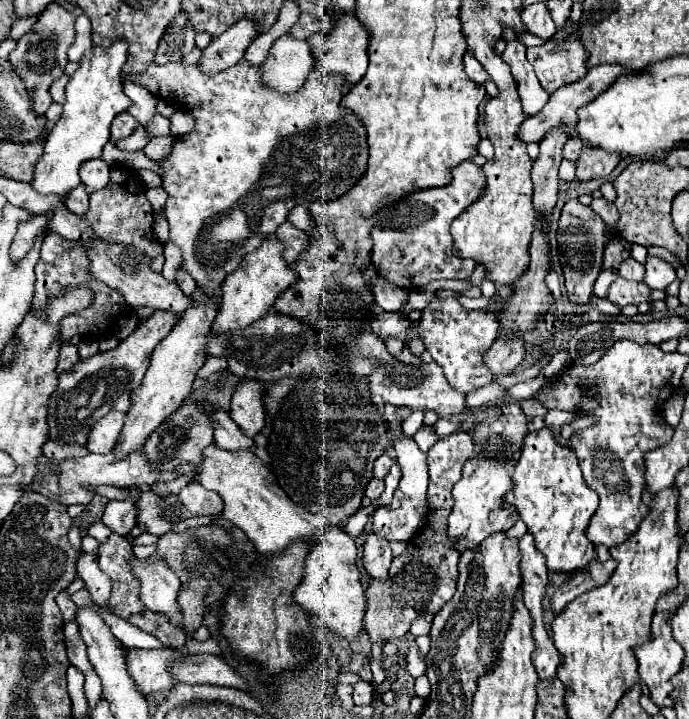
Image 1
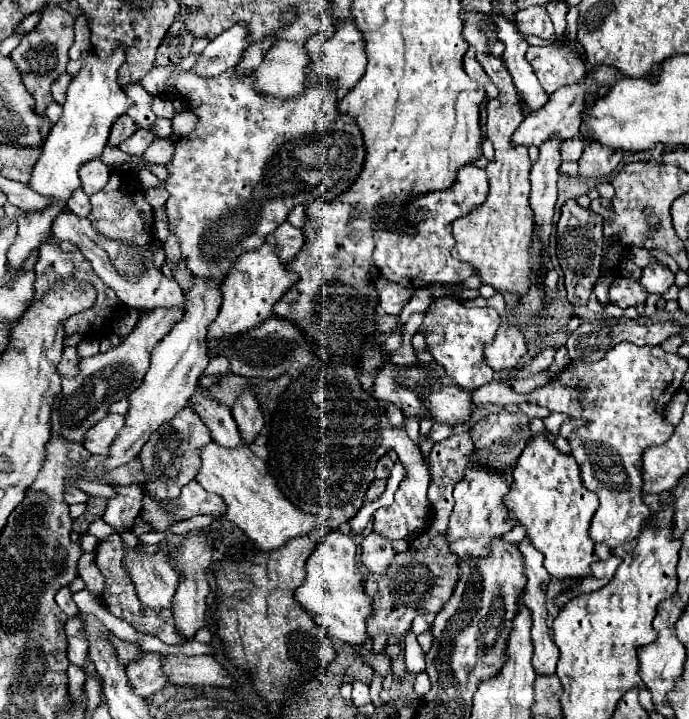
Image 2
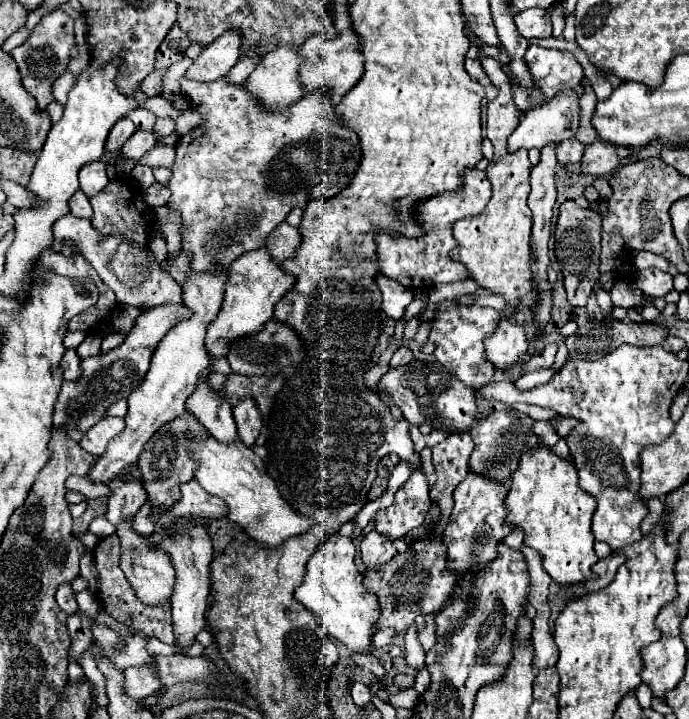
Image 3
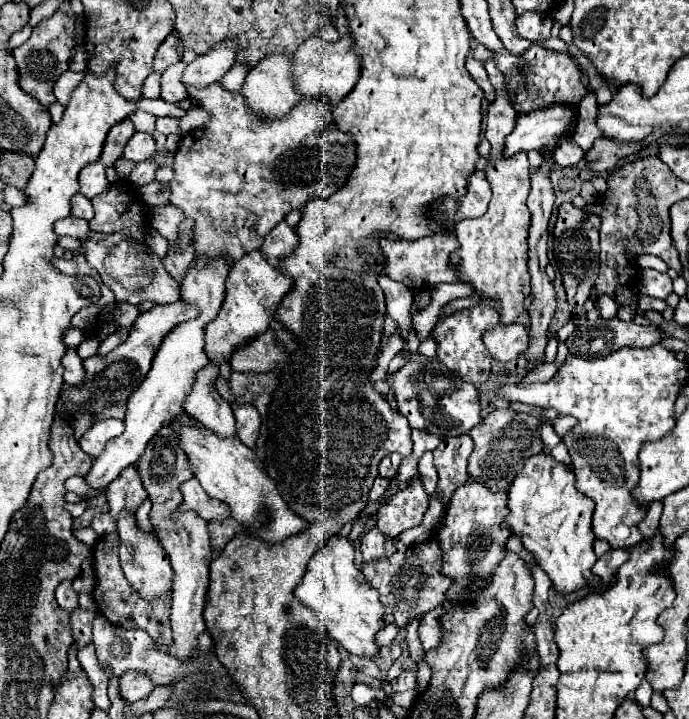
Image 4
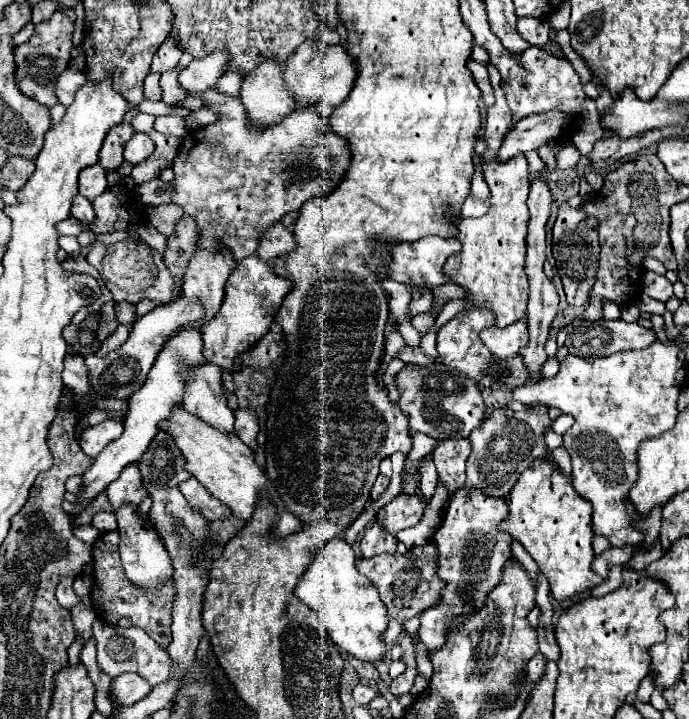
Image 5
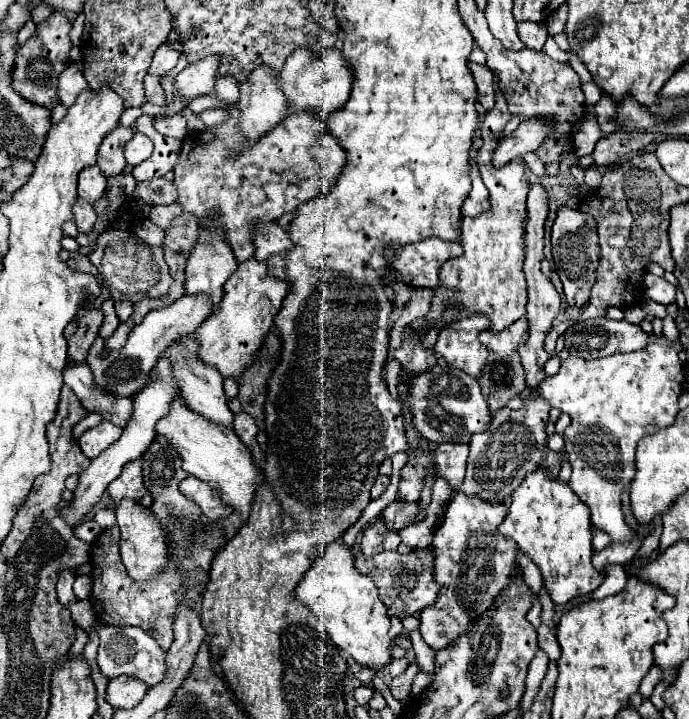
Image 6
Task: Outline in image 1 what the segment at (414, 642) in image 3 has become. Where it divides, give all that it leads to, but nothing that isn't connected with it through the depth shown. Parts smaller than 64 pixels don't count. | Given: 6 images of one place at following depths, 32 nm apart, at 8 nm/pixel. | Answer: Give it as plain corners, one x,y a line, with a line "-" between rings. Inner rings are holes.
410,640
410,650
408,650
408,656
406,656
406,668
414,678
420,678
420,676
426,674
424,660
418,656
418,646
414,644
414,640

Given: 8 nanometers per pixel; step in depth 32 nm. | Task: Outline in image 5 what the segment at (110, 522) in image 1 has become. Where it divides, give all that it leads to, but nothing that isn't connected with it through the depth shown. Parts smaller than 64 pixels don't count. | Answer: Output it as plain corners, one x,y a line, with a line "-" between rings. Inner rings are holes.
136,464
126,466
122,470
122,474
112,484
108,484
106,494
108,494
108,500
112,504
112,512
118,512
124,504
130,504
136,508
148,494
146,488
142,486
138,466

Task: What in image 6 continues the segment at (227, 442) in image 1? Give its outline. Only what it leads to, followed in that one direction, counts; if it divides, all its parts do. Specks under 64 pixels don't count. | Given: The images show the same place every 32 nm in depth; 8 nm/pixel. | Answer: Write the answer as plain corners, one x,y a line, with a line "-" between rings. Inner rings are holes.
172,346
168,350
168,354
170,354
172,362
174,362
176,380
180,384
182,398
184,398
186,406
192,412
198,412
200,416
204,416
206,420
210,420
212,424
218,424
218,426
224,426
224,428
232,428
234,414
228,408
228,404
226,404
226,394
222,390
222,376
220,376
220,372
216,368
212,368
212,366
206,366
200,360
190,360
188,354
180,346

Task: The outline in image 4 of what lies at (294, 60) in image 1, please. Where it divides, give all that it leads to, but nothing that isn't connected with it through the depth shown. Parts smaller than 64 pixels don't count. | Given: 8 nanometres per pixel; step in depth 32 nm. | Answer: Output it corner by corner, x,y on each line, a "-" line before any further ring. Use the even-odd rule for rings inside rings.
276,52
272,56
266,56
246,76
244,86
242,86
242,94
246,96
248,106
256,114
268,116
268,118
284,116
292,106
296,106
302,100
300,94
296,92
296,88
292,88
292,54
290,52

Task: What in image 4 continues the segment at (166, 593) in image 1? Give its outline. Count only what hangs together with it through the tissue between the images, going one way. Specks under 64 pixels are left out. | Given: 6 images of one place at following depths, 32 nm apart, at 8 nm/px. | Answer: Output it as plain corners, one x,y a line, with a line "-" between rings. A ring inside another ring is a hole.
122,512
118,518
118,536
120,536
120,566
126,574
126,580
130,586
144,598
144,600
158,600
160,596
168,594
172,590
172,566
168,560
168,554
162,550
160,542
154,538
154,534
144,534
136,528
134,514

